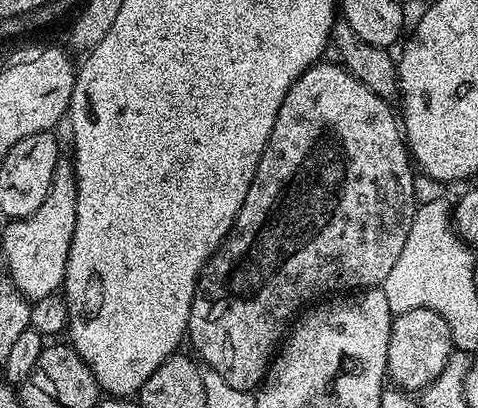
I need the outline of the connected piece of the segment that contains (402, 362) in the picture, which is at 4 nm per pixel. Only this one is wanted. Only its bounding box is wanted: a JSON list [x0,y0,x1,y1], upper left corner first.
[387,308,453,392]

